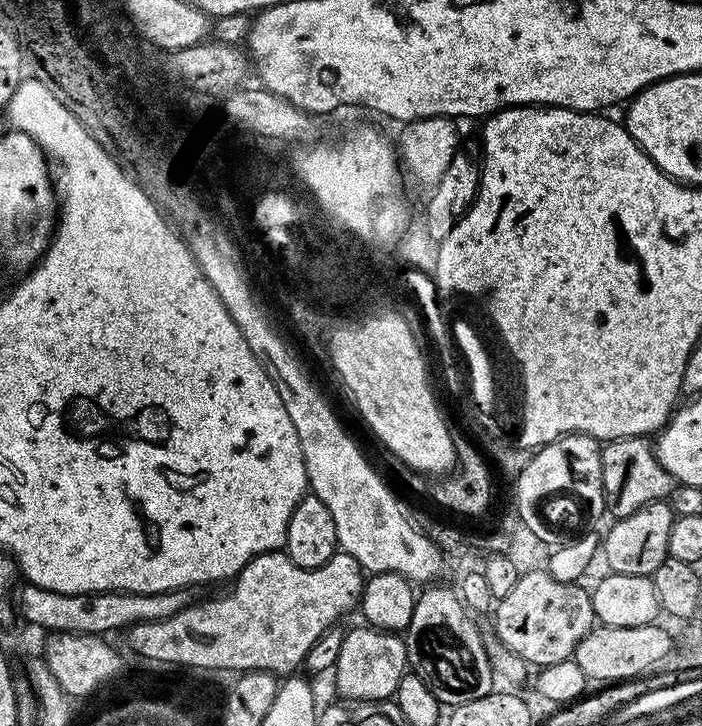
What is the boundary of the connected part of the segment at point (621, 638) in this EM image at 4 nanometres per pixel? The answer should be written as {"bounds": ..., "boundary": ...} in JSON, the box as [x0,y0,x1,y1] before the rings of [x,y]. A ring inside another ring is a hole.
{"bounds":[574,623,674,682],"boundary":[[[659,623],[621,628],[593,627],[576,647],[574,659],[578,670],[582,670],[582,674],[589,681],[600,680],[596,682],[632,680],[635,676],[653,671],[667,661],[674,647],[673,633],[671,636],[666,629],[660,627]]]}

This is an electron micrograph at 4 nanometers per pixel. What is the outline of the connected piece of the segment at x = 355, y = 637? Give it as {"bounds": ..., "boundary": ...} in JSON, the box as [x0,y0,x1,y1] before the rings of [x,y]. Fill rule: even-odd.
{"bounds":[334,626,409,700],"boundary":[[[359,626],[344,633],[342,650],[338,650],[334,677],[336,688],[344,700],[386,700],[395,697],[398,682],[409,671],[408,655],[403,639],[394,632]]]}

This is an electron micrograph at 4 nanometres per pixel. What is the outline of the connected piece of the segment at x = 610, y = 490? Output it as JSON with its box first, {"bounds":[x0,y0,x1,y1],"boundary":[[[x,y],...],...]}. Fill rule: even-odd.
{"bounds":[600,436,674,520],"boundary":[[[631,436],[607,441],[601,447],[600,453],[604,507],[611,515],[613,512],[616,520],[634,514],[634,510],[652,504],[655,500],[667,501],[671,497],[674,487],[672,475],[664,469],[653,445],[645,437]]]}

